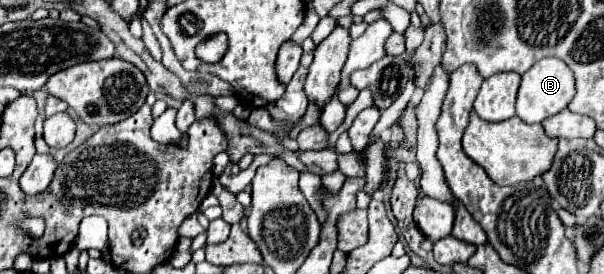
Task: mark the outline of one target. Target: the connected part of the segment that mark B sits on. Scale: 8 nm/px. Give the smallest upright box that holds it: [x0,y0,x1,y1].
[517,58,575,124]

